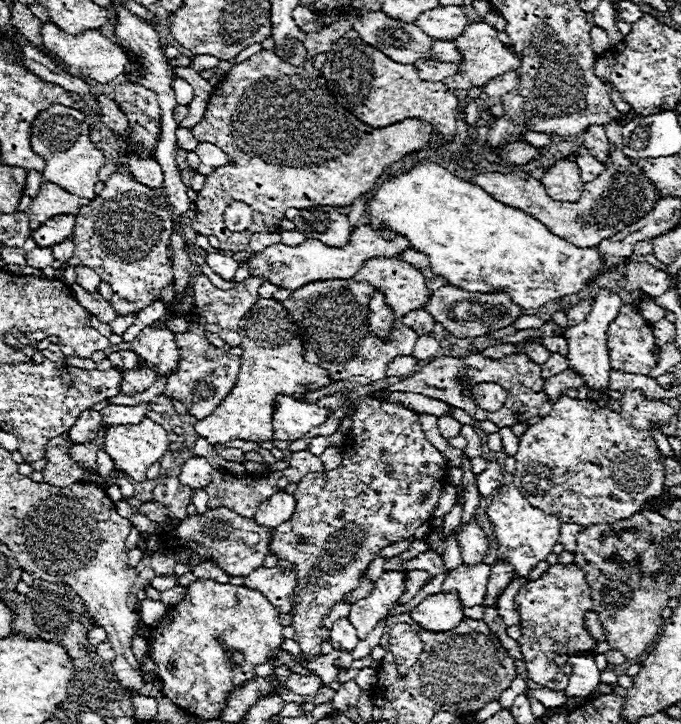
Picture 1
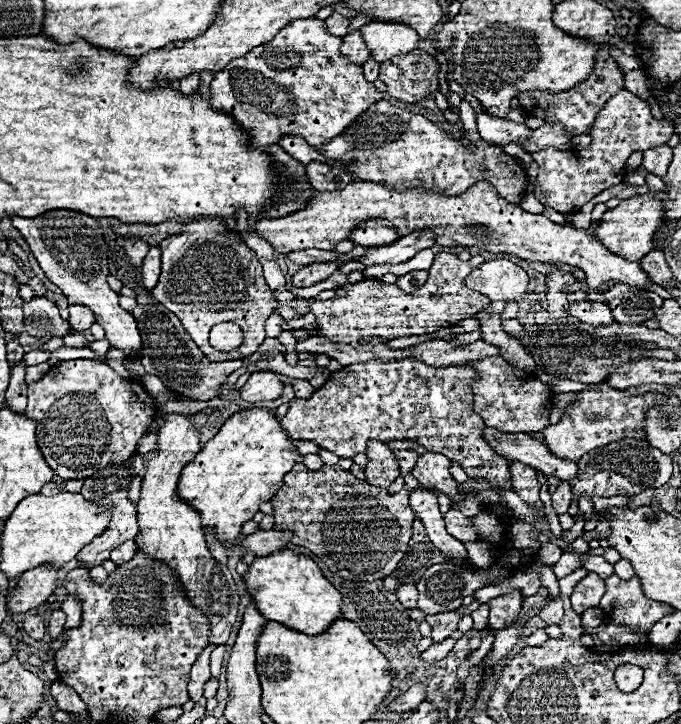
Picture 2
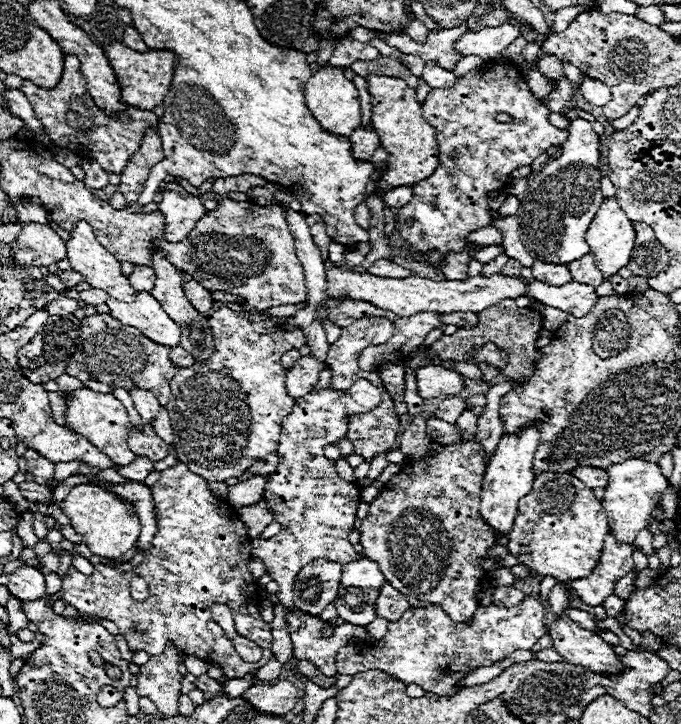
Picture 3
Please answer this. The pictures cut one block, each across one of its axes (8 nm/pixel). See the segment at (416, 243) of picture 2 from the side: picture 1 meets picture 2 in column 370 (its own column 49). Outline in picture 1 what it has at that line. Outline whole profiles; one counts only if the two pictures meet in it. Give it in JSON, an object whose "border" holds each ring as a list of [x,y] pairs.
{"border":[[[34,248],[32,252],[26,254],[26,264],[32,266],[32,268],[38,268],[38,270],[50,266],[52,262],[54,262],[54,254],[52,254],[50,248],[46,248],[46,250],[42,250],[42,248]]]}

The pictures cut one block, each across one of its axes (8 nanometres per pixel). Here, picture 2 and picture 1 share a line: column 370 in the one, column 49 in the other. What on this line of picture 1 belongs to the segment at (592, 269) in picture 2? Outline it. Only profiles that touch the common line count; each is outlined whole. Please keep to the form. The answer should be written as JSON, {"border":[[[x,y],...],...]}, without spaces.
{"border":[[[42,182],[38,196],[28,206],[30,228],[36,230],[38,226],[42,226],[46,222],[46,218],[52,218],[58,214],[78,216],[78,210],[82,206],[86,206],[86,200],[82,200],[74,194],[68,194],[66,190],[54,186],[50,182]]]}

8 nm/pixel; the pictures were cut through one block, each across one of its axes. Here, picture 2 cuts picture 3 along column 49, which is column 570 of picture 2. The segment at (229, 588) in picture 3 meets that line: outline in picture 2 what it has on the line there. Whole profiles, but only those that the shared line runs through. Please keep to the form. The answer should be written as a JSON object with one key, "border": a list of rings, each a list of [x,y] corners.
{"border":[[[590,572],[590,574],[588,574],[584,580],[580,580],[580,582],[576,584],[576,588],[574,588],[574,592],[572,592],[572,596],[570,596],[572,608],[574,608],[574,612],[582,614],[584,610],[598,606],[598,602],[600,602],[602,596],[604,596],[604,580],[602,580],[598,574]]]}

